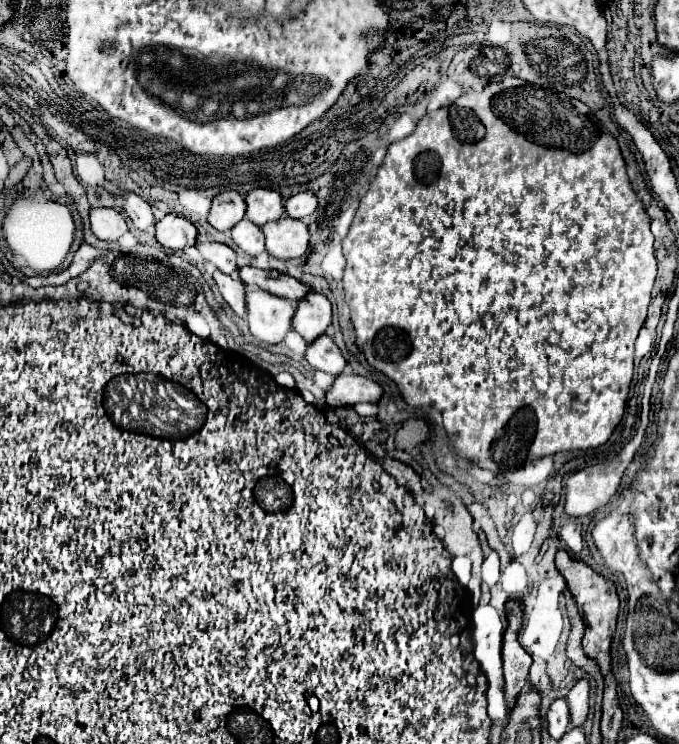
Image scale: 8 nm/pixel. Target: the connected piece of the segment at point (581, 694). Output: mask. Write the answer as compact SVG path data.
M588 679L578 681L566 695L568 707L570 707L570 727L582 727L588 715L588 695L590 695L590 683Z

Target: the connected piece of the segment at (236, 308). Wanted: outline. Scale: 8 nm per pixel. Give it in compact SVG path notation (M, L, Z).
M214 271L212 273L214 283L218 285L220 295L224 297L224 301L230 305L230 309L238 315L244 317L246 315L246 303L244 303L244 283L238 277L226 275L222 271Z

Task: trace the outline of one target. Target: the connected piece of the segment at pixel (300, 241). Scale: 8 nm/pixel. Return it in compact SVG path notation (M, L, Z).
M282 215L280 219L262 225L262 233L266 237L266 251L274 259L298 259L308 249L310 235L306 223L288 215Z

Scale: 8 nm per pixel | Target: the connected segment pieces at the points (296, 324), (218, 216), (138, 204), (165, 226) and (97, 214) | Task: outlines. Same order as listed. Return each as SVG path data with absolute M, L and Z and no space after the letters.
M306 293L302 301L298 301L292 329L298 331L308 343L320 337L326 327L332 323L332 305L322 293Z
M224 191L212 199L212 209L208 215L208 223L218 231L230 231L238 221L244 219L246 203L240 193Z
M124 193L122 195L122 207L124 207L126 215L132 219L136 229L146 231L146 229L150 229L154 225L154 215L152 215L150 205L144 199L140 199L138 195Z
M166 215L156 221L156 241L166 249L184 249L196 243L196 227L178 215Z
M90 209L90 223L92 233L102 241L116 241L128 231L124 215L116 209Z

